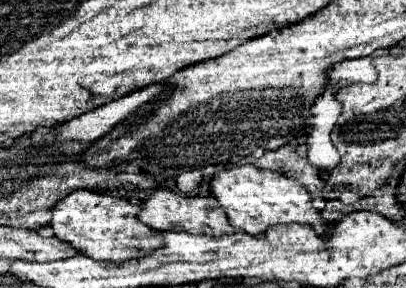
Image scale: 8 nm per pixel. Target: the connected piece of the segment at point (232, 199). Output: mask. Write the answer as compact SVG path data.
M255 165L225 169L225 171L219 171L217 175L211 177L209 189L211 189L211 195L225 209L227 219L235 229L259 235L269 225L297 221L297 223L313 225L315 231L321 235L325 233L327 225L323 223L319 211L311 205L309 191L305 187L301 187L299 183L295 183L293 179L287 179L285 175L281 175L277 171L257 169Z

